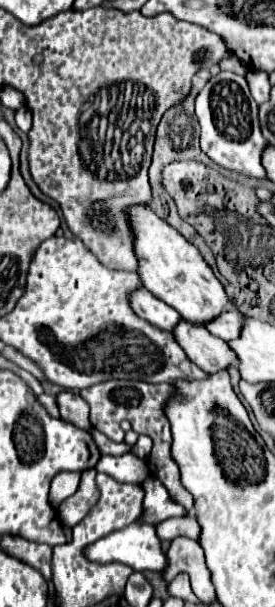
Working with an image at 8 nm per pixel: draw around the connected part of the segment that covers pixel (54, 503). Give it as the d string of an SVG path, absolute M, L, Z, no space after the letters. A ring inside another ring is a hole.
M61 471L53 477L51 481L51 491L49 491L49 503L53 509L59 507L61 501L65 501L79 485L79 471Z

